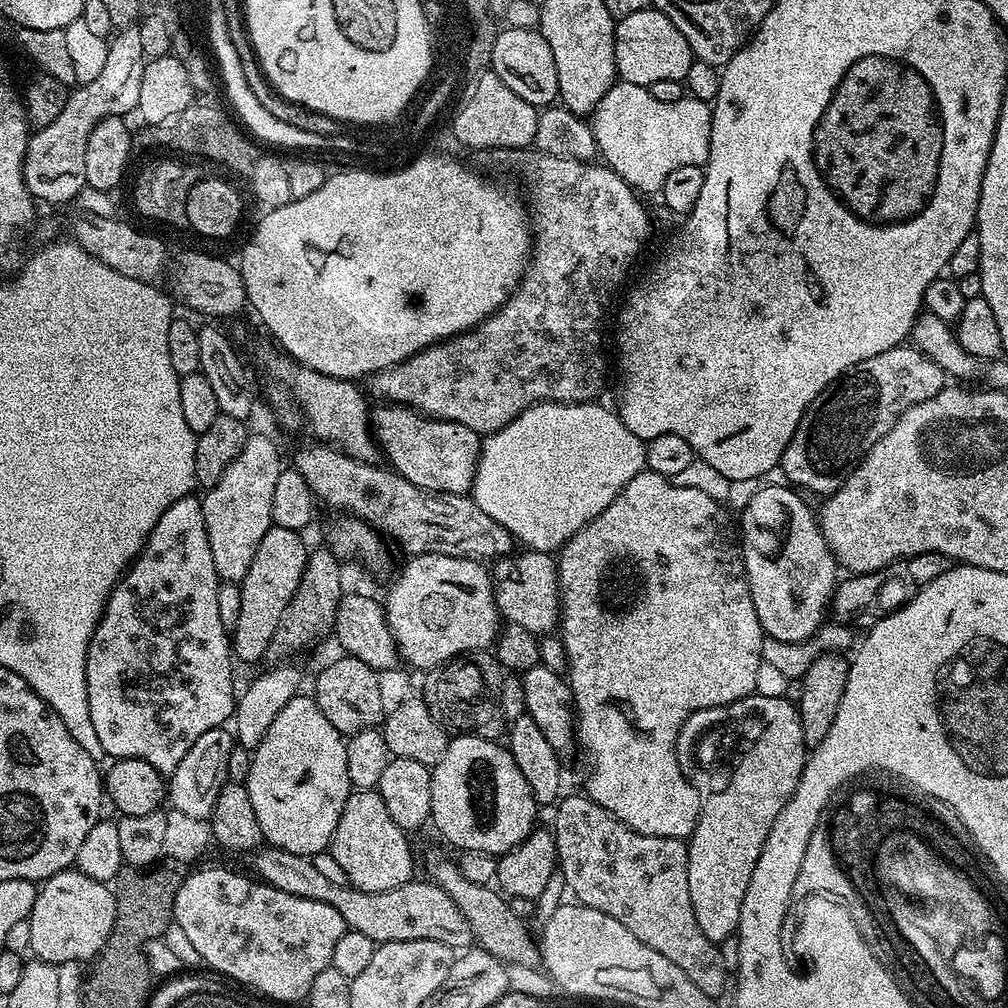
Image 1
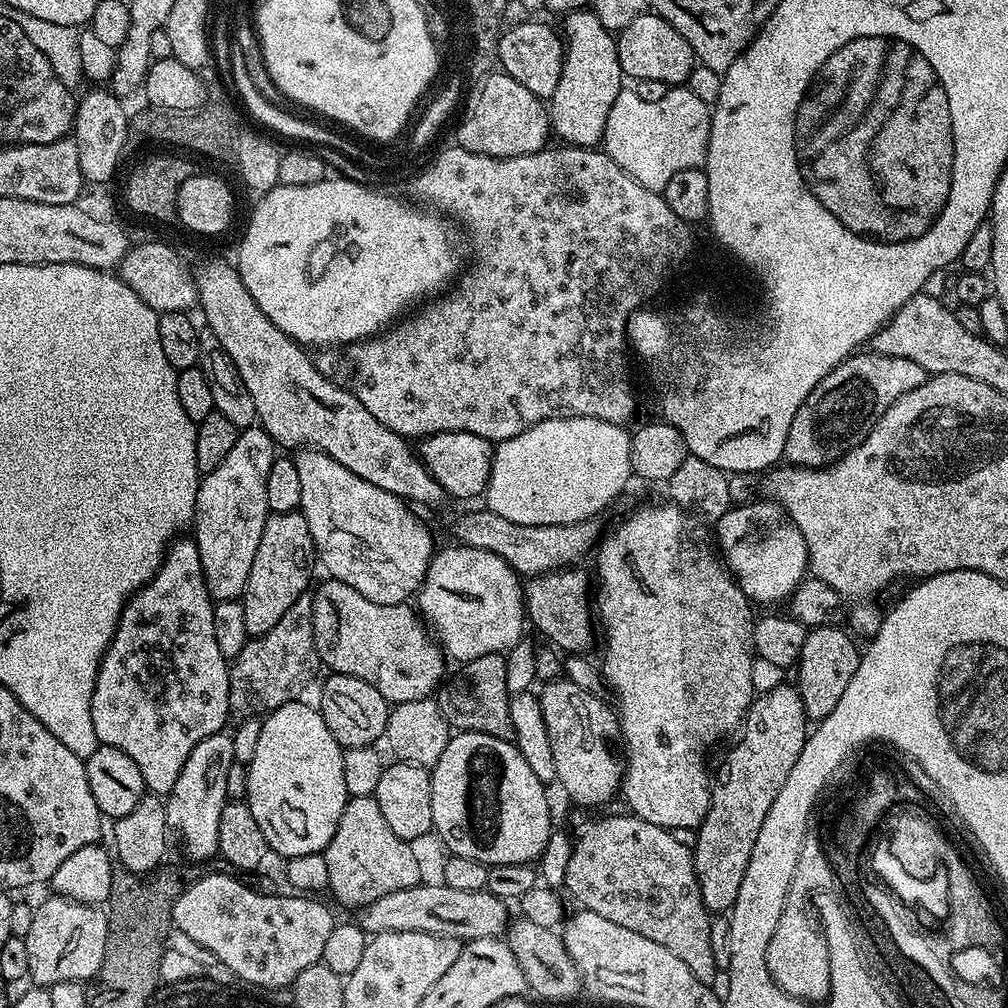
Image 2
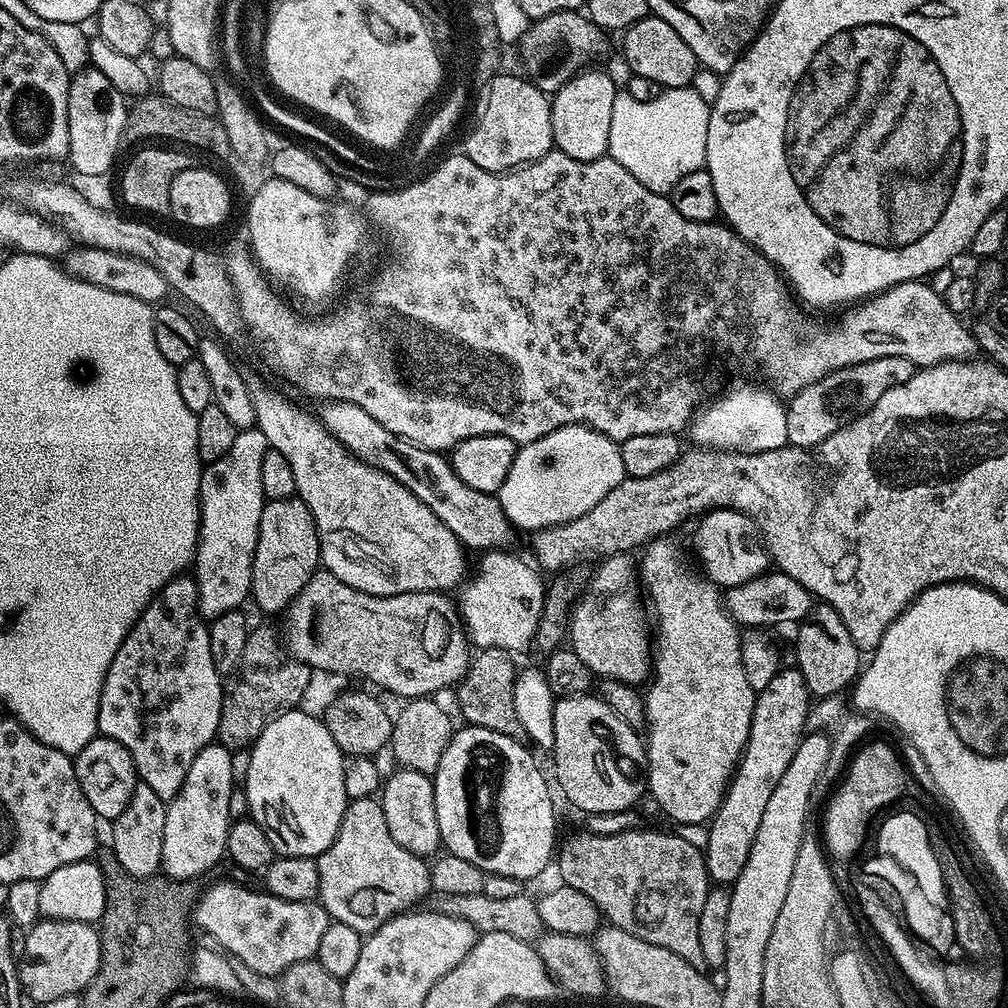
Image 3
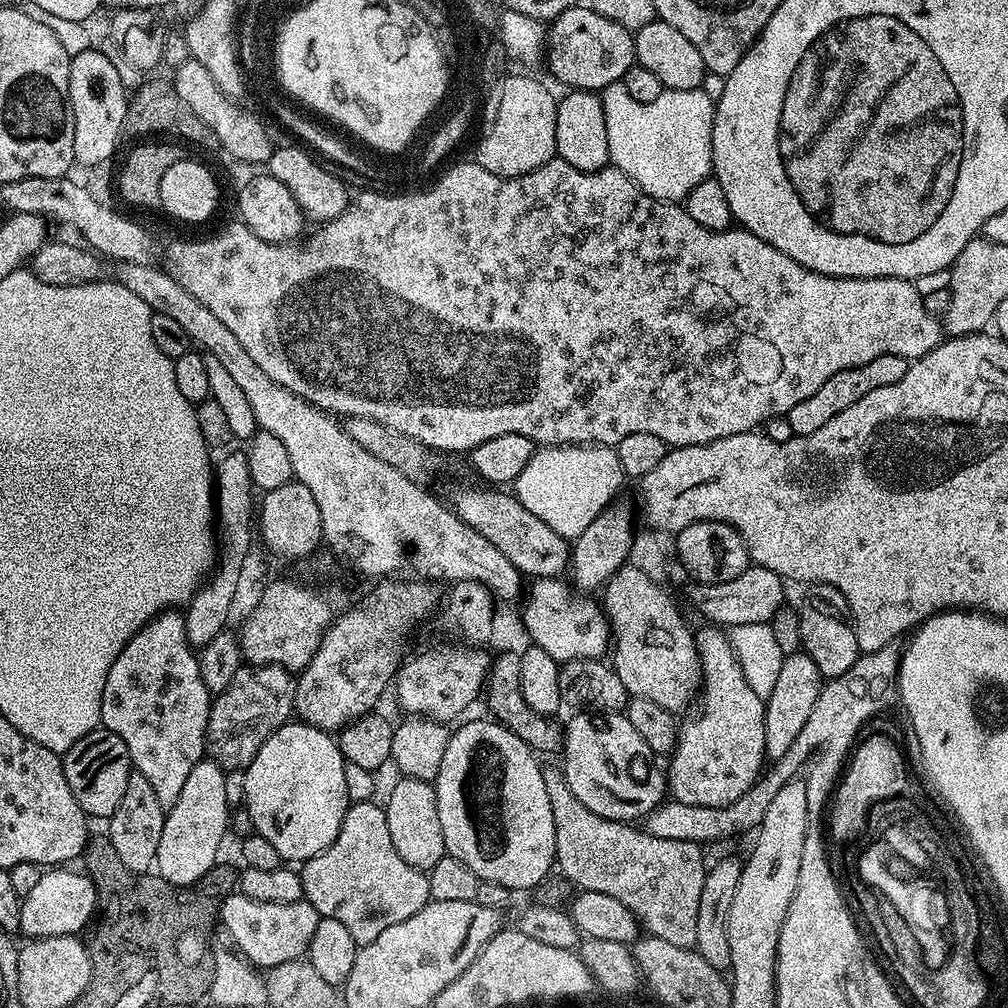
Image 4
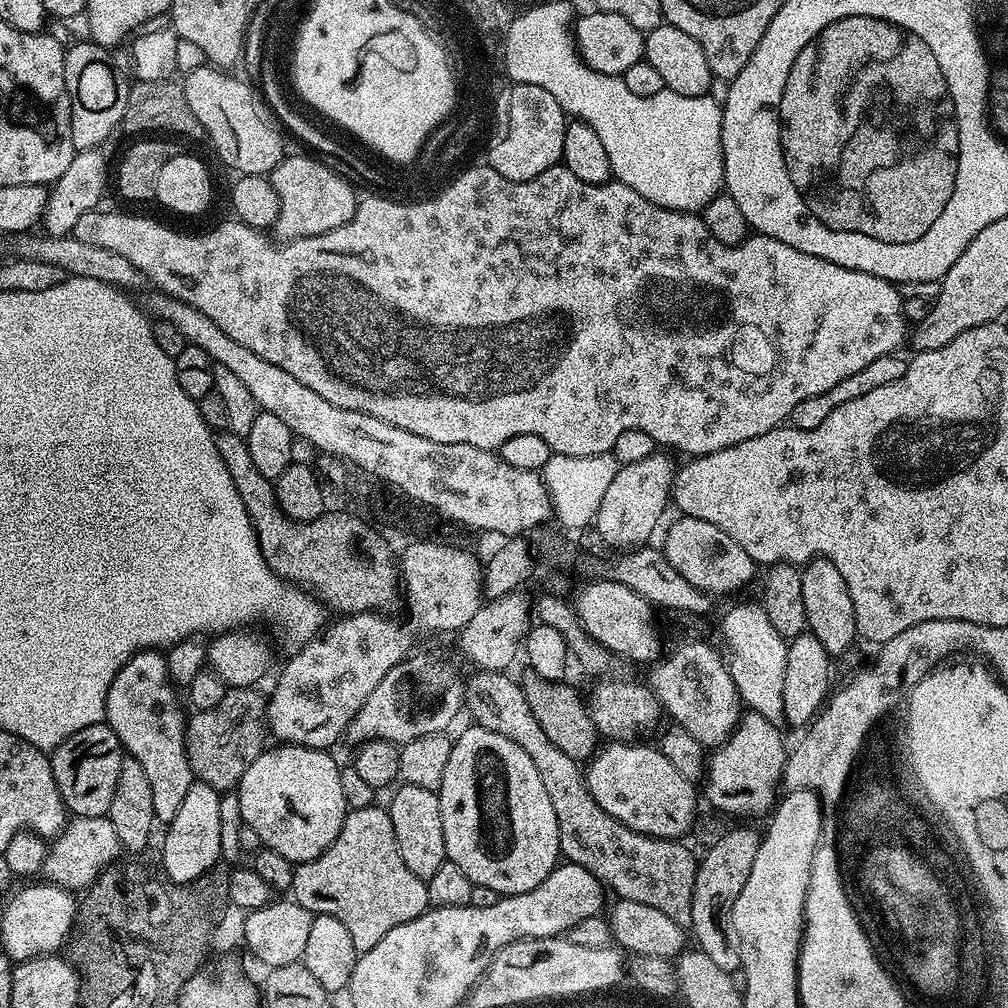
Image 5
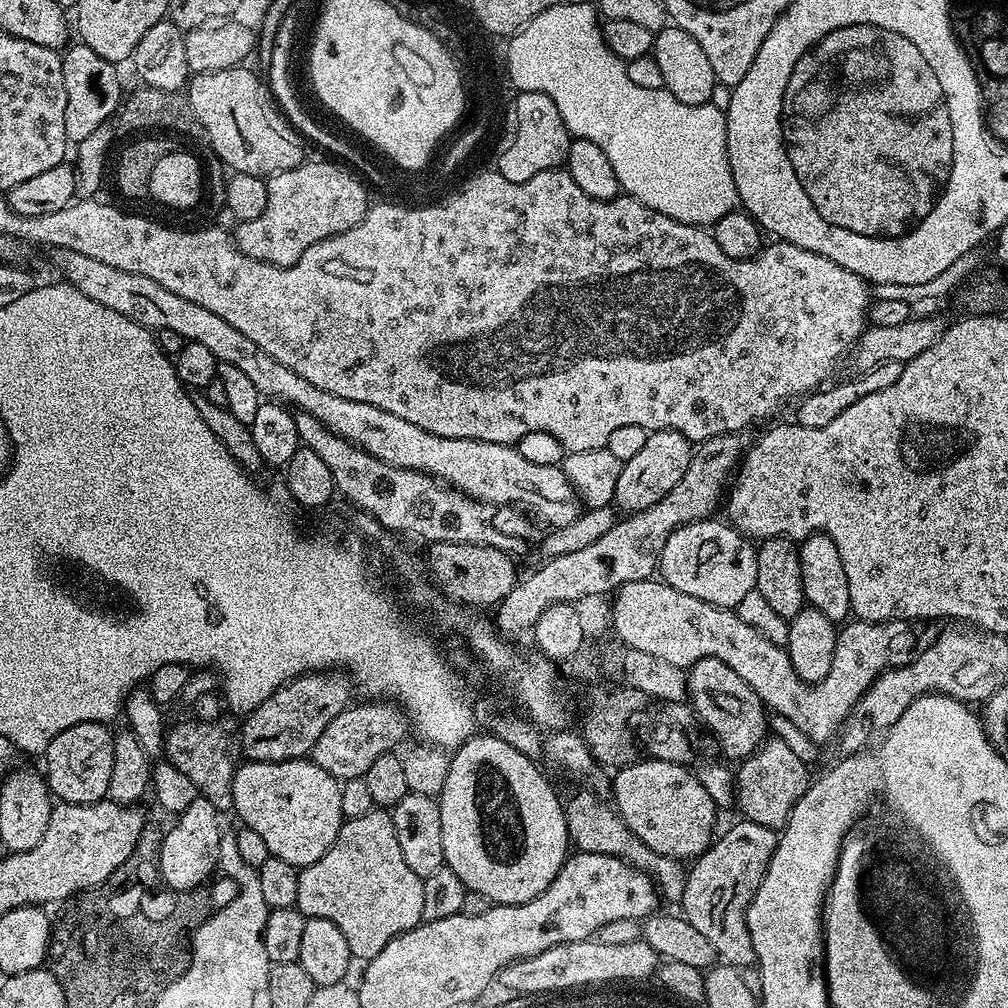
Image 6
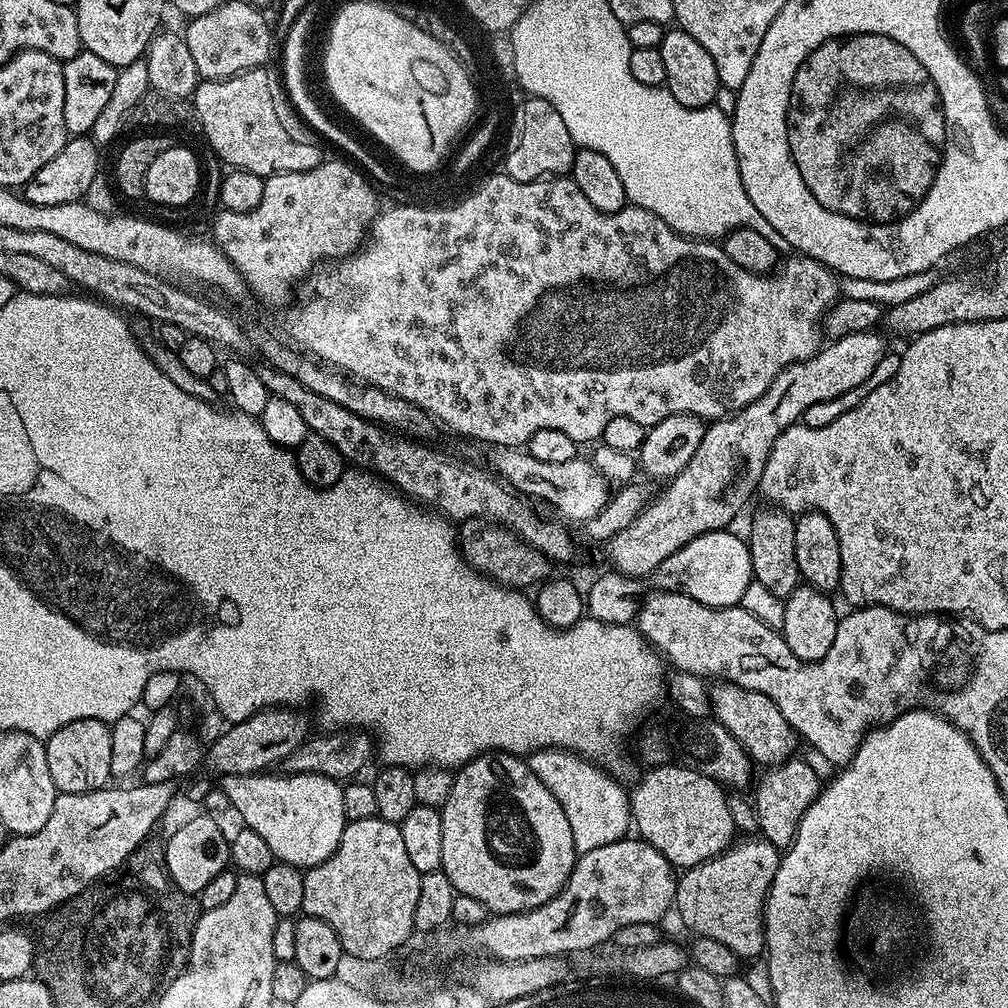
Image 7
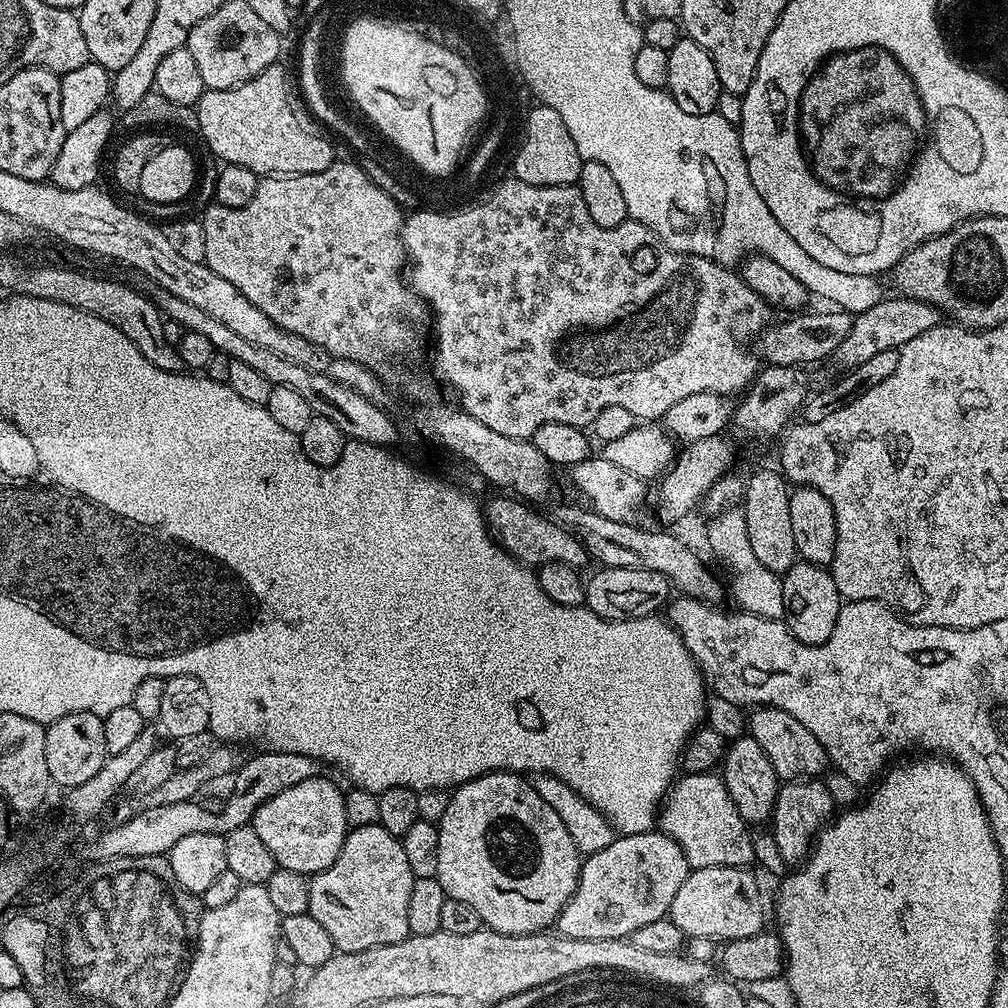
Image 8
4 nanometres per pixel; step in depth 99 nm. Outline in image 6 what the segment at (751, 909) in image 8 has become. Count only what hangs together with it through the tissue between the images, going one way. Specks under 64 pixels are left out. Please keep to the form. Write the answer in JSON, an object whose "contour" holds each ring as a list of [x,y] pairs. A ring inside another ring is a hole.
{"contour":[[[741,819],[729,832],[715,837],[706,851],[691,861],[686,886],[678,901],[685,920],[706,937],[717,957],[733,968],[755,965],[756,955],[748,937],[748,907],[758,890],[776,849],[777,829]]]}

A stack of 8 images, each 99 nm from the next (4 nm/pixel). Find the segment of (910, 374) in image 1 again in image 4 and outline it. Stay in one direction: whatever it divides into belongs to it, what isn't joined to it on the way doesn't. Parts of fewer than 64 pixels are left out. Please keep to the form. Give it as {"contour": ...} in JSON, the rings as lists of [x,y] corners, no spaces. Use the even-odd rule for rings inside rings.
{"contour":[[[882,354],[862,366],[854,366],[834,374],[834,378],[822,382],[822,386],[818,386],[818,390],[814,390],[814,394],[810,394],[810,398],[802,398],[802,402],[798,402],[798,406],[794,406],[786,413],[792,435],[809,436],[814,434],[814,430],[826,426],[826,422],[830,422],[830,418],[834,418],[834,414],[842,414],[842,410],[846,410],[846,406],[854,406],[854,402],[858,402],[858,398],[866,398],[866,394],[870,394],[870,390],[878,390],[878,386],[890,386],[890,382],[898,382],[898,378],[902,378],[902,374],[906,374],[908,366],[909,361],[904,360],[901,356]]]}

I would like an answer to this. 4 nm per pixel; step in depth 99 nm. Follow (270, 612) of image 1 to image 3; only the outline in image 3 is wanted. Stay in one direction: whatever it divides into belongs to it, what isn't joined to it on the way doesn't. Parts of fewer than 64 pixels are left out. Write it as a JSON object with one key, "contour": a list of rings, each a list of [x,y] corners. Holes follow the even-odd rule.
{"contour":[[[297,495],[267,501],[262,510],[254,550],[251,603],[256,603],[264,612],[283,613],[321,564],[320,535],[316,532],[316,523],[306,502],[302,502]]]}

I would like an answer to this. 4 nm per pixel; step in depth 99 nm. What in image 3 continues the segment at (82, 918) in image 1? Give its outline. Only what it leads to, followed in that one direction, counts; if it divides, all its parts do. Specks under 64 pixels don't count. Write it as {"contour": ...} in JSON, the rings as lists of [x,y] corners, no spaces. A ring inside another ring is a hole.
{"contour":[[[40,918],[26,932],[26,950],[18,964],[20,986],[25,997],[42,1006],[50,998],[75,996],[100,970],[100,933],[81,920]]]}

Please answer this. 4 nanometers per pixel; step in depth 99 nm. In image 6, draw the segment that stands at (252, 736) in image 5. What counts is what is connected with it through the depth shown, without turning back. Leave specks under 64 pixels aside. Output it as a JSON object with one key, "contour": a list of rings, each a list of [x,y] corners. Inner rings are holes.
{"contour":[[[195,718],[184,720],[181,724],[176,724],[167,729],[163,755],[166,757],[167,763],[173,764],[178,770],[182,770],[182,774],[186,774],[190,778],[190,782],[194,782],[197,793],[203,799],[210,801],[221,814],[231,813],[232,806],[232,779],[237,770],[237,765],[232,764],[232,748],[234,752],[234,744],[228,741],[228,732],[223,728],[223,723],[202,724]]]}

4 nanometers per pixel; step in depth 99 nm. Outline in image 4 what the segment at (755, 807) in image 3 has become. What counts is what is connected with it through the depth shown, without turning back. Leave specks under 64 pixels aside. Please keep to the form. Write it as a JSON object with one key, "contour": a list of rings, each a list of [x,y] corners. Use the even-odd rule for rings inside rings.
{"contour":[[[803,650],[785,656],[782,671],[778,673],[778,682],[774,690],[766,697],[764,705],[764,725],[766,726],[767,759],[775,762],[790,750],[794,738],[802,734],[802,725],[810,718],[810,710],[814,702],[818,702],[818,694],[822,687],[822,677],[818,666],[814,666],[814,658],[810,658]]]}

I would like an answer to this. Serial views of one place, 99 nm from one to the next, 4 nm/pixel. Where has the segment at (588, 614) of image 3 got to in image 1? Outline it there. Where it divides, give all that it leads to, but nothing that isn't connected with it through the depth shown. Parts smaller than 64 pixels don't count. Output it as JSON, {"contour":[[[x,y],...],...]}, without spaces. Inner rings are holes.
{"contour":[[[517,551],[495,561],[490,575],[496,608],[507,623],[522,626],[537,638],[557,631],[560,619],[560,589],[556,578],[556,560],[549,553]]]}

